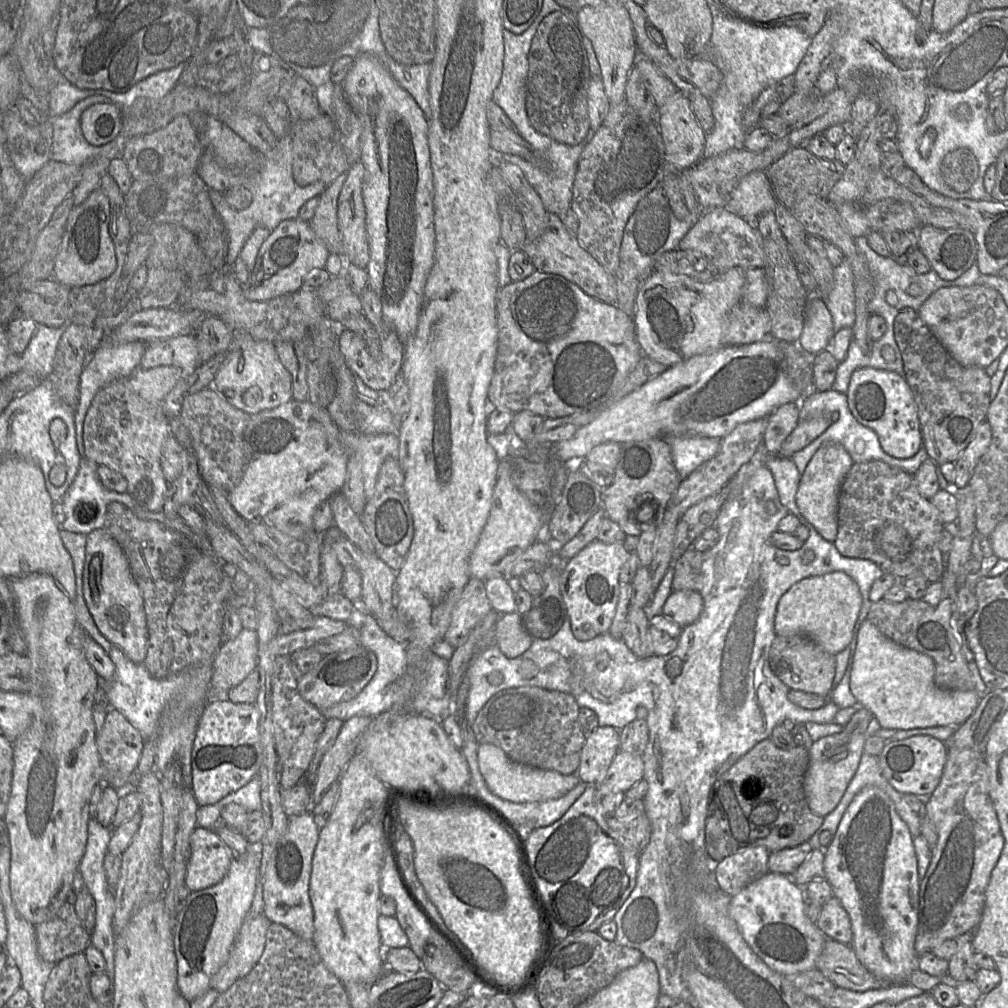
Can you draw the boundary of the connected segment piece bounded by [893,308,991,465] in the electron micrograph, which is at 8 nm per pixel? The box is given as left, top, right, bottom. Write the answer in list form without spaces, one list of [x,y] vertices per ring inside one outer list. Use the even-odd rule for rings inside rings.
[[[904,308],[899,311],[894,319],[893,328],[894,338],[903,359],[905,379],[917,405],[922,446],[925,448],[928,458],[935,464],[955,463],[975,437],[979,425],[986,420],[991,402],[991,377],[987,375],[985,368],[963,366],[954,360],[921,320],[918,312],[912,308]]]

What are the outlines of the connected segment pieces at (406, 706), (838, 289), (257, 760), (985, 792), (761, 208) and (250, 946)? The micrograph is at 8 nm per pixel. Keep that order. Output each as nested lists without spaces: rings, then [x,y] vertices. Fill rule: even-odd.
[[[329,593],[318,605],[312,606],[313,615],[325,616],[344,621],[359,632],[360,645],[372,650],[377,658],[377,670],[353,699],[340,702],[325,709],[319,709],[326,719],[338,718],[347,721],[356,715],[376,717],[385,711],[405,711],[442,721],[450,714],[451,696],[446,690],[448,660],[429,651],[421,662],[410,663],[406,643],[399,643],[388,636],[379,626],[373,615],[359,610],[343,593]]]
[[[845,259],[834,267],[834,287],[822,298],[833,320],[835,332],[852,328],[855,323],[855,294],[851,267]]]
[[[217,700],[204,707],[191,753],[191,790],[199,806],[215,804],[259,773],[263,758],[259,718],[256,702]]]
[[[948,748],[940,783],[924,800],[924,807],[938,838],[927,872],[920,881],[914,943],[918,956],[931,952],[947,939],[975,931],[981,921],[992,871],[1004,847],[989,794],[988,766],[983,754],[967,748]]]
[[[764,170],[744,176],[731,193],[727,208],[742,218],[753,221],[761,214],[775,211],[778,205],[772,185]]]
[[[247,914],[228,960],[210,980],[210,989],[221,994],[254,968],[263,954],[270,924],[271,921],[264,914]]]

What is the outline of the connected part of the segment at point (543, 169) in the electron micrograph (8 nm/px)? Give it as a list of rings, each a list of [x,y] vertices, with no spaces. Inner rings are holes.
[[[552,141],[545,152],[535,151],[541,164],[534,164],[528,160],[518,161],[515,165],[523,172],[528,183],[535,189],[540,196],[545,209],[550,213],[560,217],[563,222],[564,216],[571,209],[572,191],[575,180],[575,174],[578,166],[580,155],[583,151],[584,144],[577,147],[556,144]]]

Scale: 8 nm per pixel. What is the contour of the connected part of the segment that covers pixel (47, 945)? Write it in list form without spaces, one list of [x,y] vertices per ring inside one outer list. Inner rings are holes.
[[[67,901],[51,919],[36,925],[35,932],[38,954],[50,963],[84,952],[91,943],[74,905]]]

